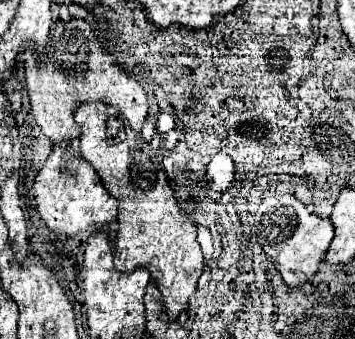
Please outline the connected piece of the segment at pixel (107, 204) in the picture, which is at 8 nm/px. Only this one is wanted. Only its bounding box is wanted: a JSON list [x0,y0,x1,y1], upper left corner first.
[34,142,118,236]

